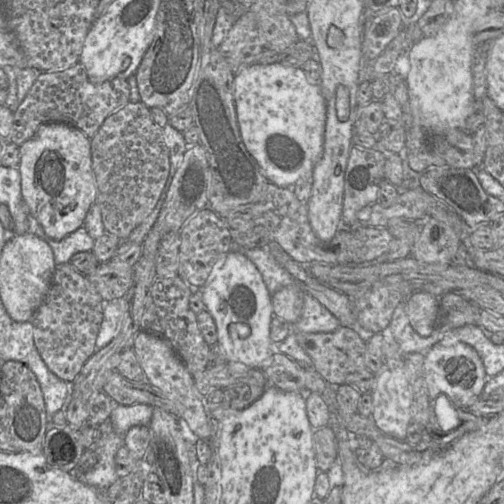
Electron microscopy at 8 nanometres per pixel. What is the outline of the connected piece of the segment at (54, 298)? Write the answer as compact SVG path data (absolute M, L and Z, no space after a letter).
M69 262L56 266L46 297L31 321L34 344L49 370L60 379L73 382L95 352L106 302L86 275Z

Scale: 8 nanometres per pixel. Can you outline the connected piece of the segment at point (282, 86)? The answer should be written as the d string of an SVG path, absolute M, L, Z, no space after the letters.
M257 62L240 69L234 76L234 100L240 134L247 151L257 161L265 176L272 184L279 187L292 186L301 179L310 179L314 166L319 161L323 152L324 130L326 123L327 105L320 86L310 84L301 68L283 65L279 62L273 64L259 64Z

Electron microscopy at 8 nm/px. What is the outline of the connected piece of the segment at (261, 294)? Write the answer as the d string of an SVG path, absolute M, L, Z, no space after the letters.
M229 251L215 263L209 279L199 290L205 309L215 321L217 344L227 361L260 370L268 366L274 353L270 339L274 314L271 295L256 266L245 255Z

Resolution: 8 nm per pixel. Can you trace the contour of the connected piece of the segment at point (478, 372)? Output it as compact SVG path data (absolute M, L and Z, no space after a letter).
M439 342L434 344L424 353L423 370L429 395L428 406L438 395L445 395L455 407L467 409L482 395L488 380L477 351L463 342L451 345L441 345Z

